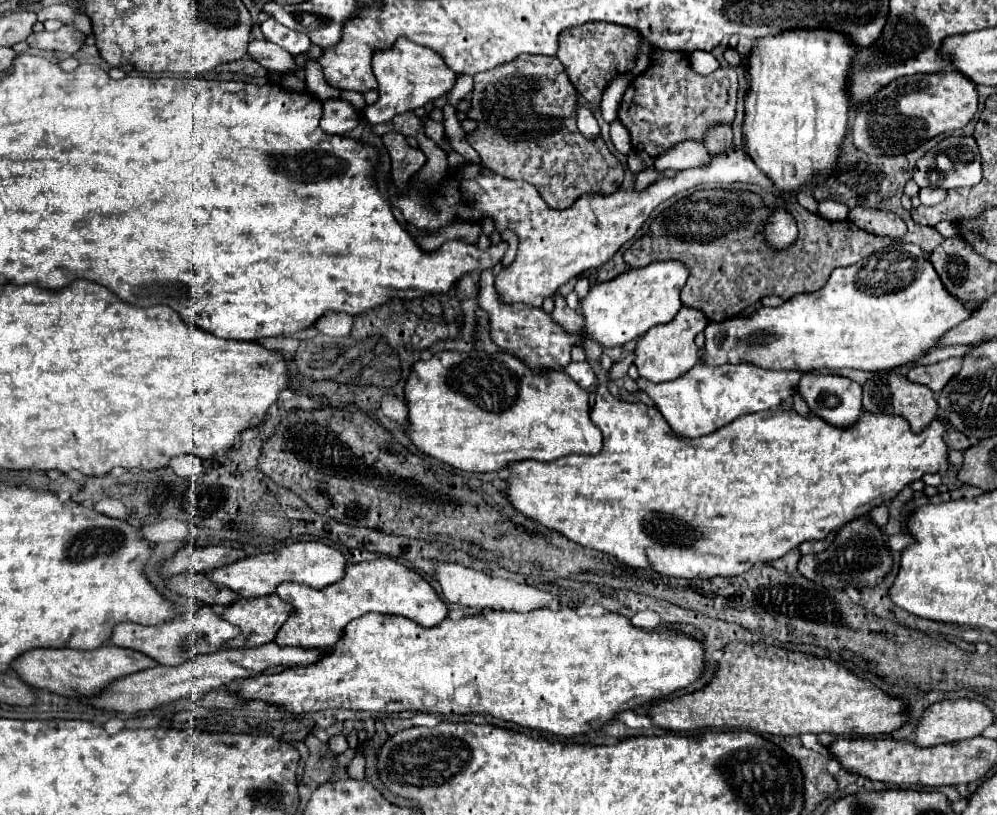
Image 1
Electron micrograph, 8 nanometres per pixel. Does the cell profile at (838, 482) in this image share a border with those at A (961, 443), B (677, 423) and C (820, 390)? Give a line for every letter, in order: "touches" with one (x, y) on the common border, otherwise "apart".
A: touches (945, 439)
B: touches (715, 430)
C: touches (836, 426)

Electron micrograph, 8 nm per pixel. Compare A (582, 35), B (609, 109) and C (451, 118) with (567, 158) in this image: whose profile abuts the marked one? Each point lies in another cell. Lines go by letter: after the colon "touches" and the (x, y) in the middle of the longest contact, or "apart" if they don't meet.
A: touches (566, 73)
B: apart
C: touches (473, 148)

